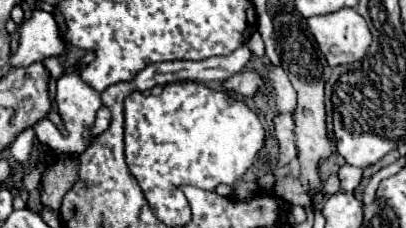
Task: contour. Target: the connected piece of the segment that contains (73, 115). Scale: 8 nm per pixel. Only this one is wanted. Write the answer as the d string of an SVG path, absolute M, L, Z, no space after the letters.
M71 73L71 75L63 75L61 79L57 79L57 97L55 97L55 101L57 101L59 115L61 115L69 135L63 137L57 131L57 127L51 121L45 119L45 121L39 121L33 127L35 133L37 133L37 139L41 143L47 143L55 153L83 153L95 139L91 129L93 129L93 123L95 123L95 113L103 105L101 103L101 95L95 89L91 89L87 83L83 83L77 73Z

